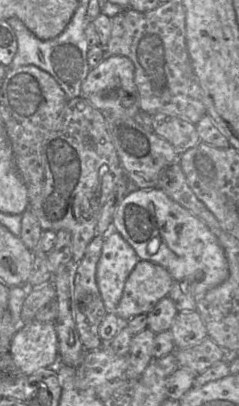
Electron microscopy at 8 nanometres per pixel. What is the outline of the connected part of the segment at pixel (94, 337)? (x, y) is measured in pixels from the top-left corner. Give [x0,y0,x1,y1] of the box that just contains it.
[73,235,107,352]

